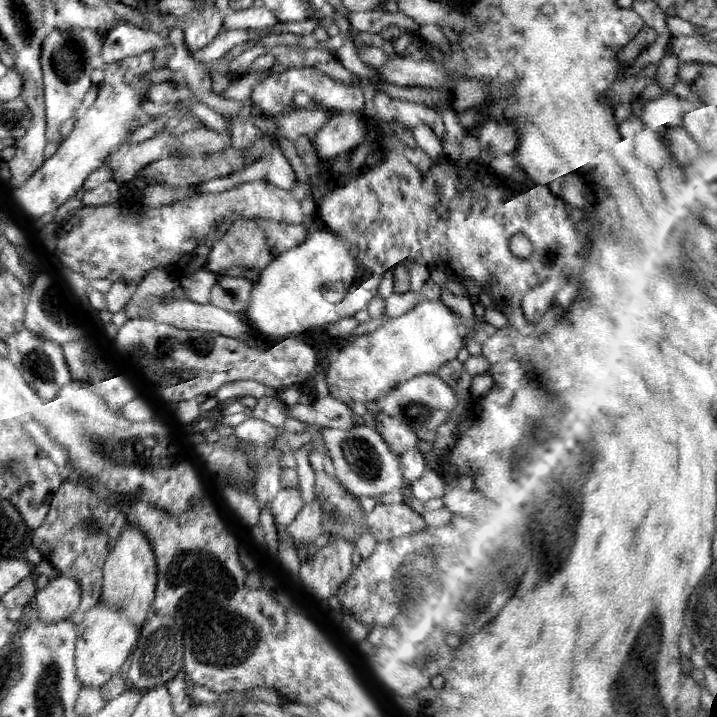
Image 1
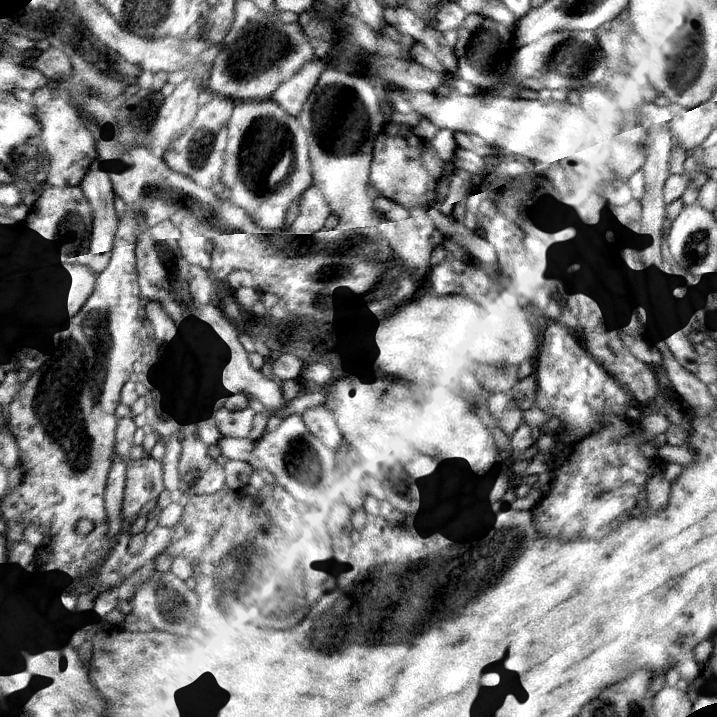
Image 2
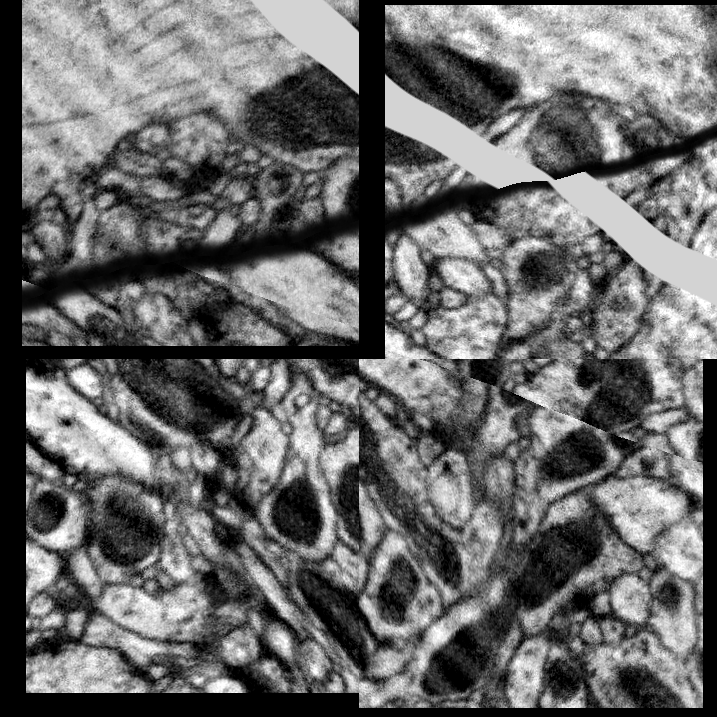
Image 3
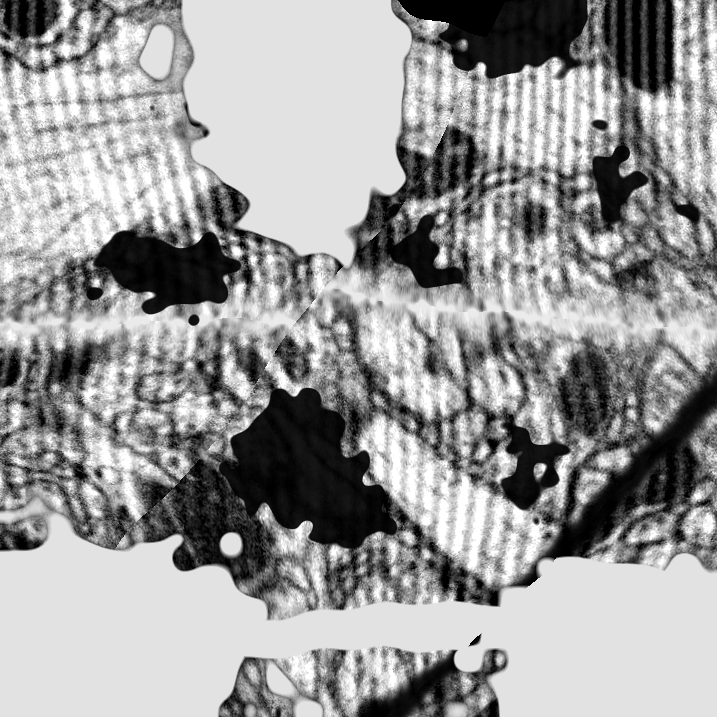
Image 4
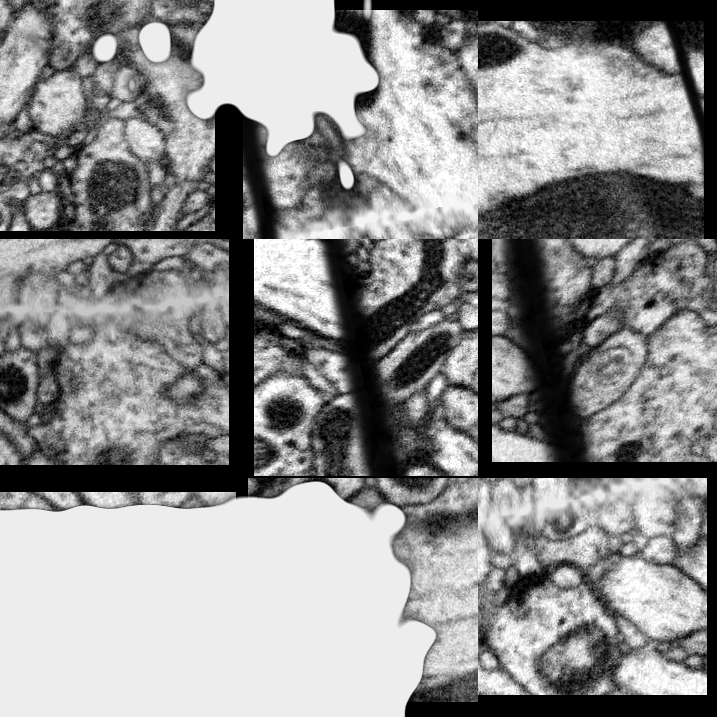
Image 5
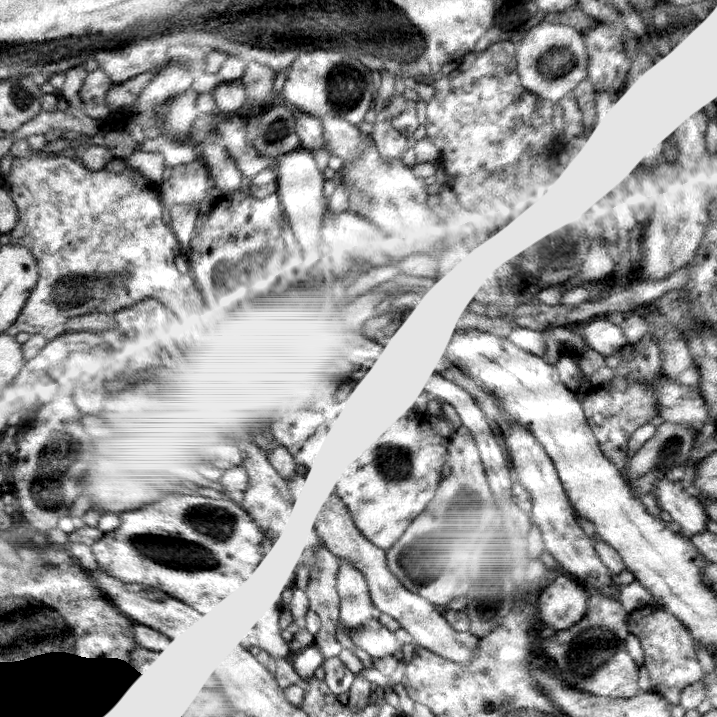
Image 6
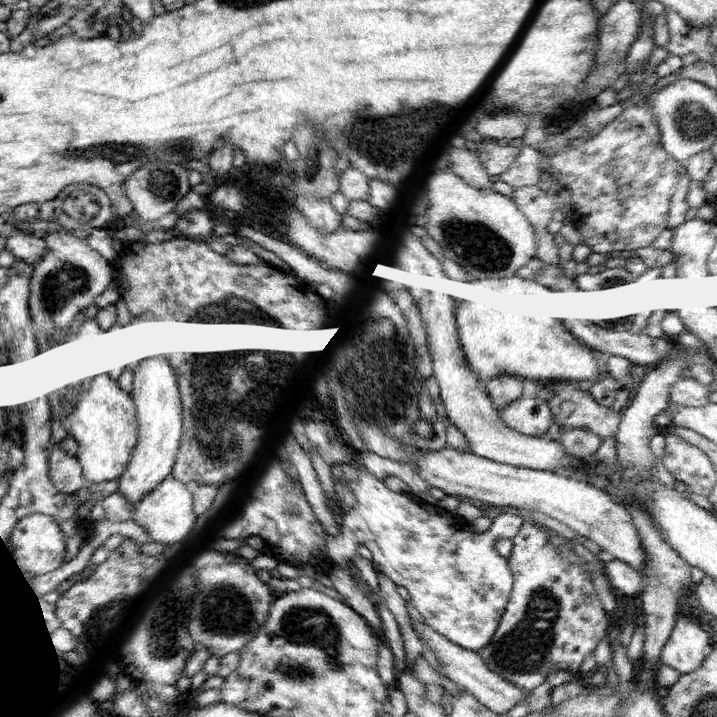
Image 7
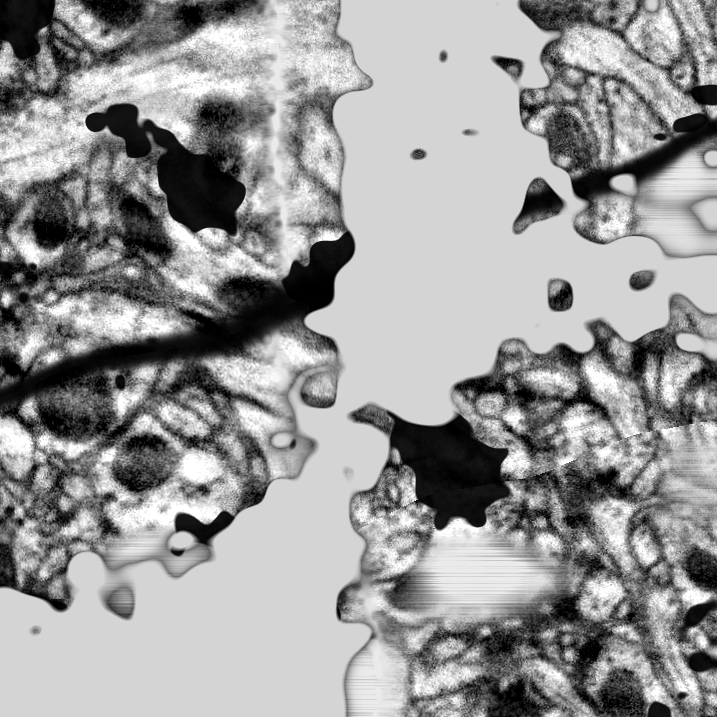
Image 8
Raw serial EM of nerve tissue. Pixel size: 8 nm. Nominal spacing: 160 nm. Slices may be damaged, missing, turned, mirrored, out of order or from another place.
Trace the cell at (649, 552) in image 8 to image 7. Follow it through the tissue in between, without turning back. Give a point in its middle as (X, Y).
(710, 596)

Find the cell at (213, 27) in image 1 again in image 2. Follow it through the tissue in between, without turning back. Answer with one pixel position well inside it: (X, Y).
(623, 159)

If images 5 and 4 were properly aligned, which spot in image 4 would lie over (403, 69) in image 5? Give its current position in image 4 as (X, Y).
(696, 51)

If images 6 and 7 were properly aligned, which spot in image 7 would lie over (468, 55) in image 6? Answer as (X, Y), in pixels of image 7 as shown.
(597, 106)

